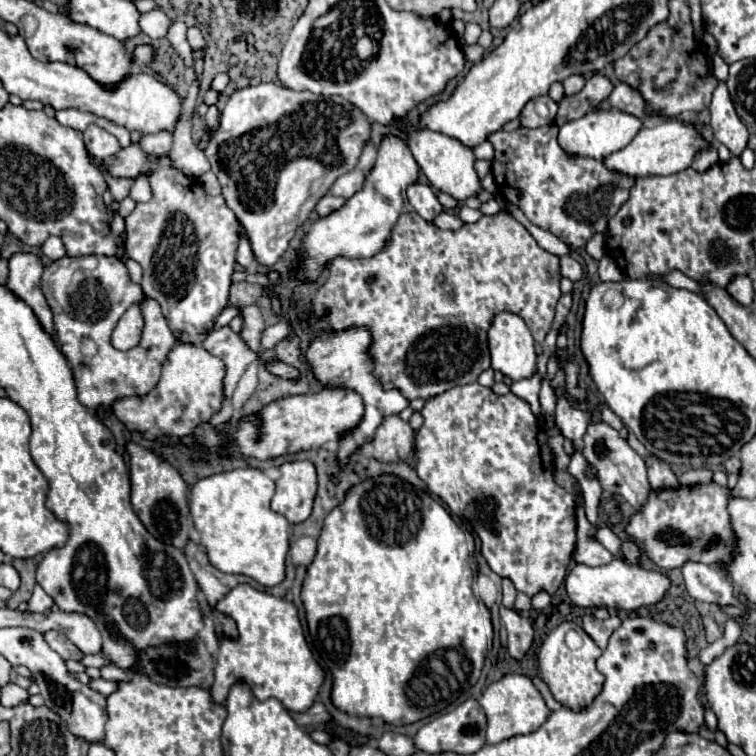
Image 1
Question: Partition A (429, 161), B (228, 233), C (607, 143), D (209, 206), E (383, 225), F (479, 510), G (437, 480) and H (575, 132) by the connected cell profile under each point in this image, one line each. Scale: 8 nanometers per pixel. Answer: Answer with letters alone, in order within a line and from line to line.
A
B D
C H
E
F G

